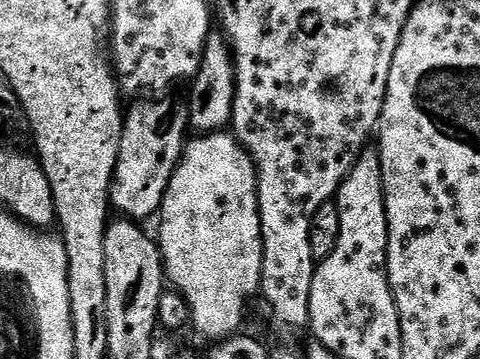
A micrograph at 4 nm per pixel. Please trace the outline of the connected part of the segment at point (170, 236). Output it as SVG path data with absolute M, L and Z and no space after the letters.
M220 131L206 135L196 136L186 142L183 150L183 160L175 168L175 173L171 177L169 187L165 191L163 207L157 214L159 221L159 233L157 232L157 244L159 252L163 255L163 268L168 282L171 281L176 290L187 298L187 304L191 306L190 324L195 325L195 329L203 337L215 337L211 339L226 339L238 334L243 325L243 315L247 311L247 303L251 296L260 292L259 280L261 279L261 267L263 266L263 236L261 235L261 219L259 218L259 184L255 178L255 162L251 156L243 150L238 139L230 132Z

